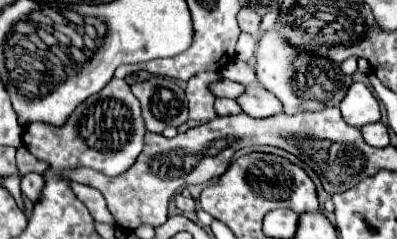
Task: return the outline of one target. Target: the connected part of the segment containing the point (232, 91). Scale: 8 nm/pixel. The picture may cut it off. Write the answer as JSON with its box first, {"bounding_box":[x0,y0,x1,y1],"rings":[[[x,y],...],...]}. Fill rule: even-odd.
{"bounding_box":[209,79,243,99],"rings":[[[219,79],[219,81],[213,81],[213,83],[209,85],[209,91],[211,91],[215,97],[237,99],[237,97],[243,93],[243,85],[233,83],[233,81],[229,81],[229,79]]]}

